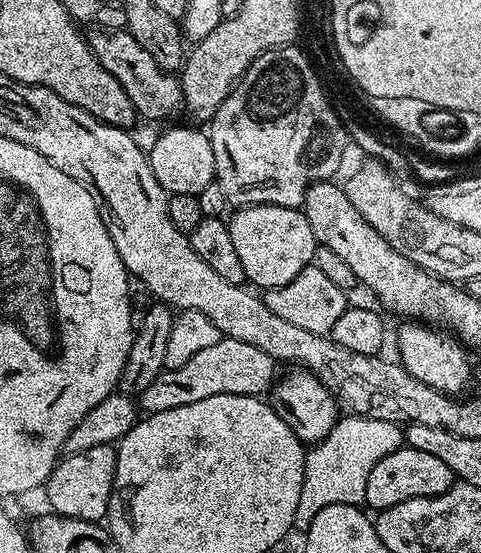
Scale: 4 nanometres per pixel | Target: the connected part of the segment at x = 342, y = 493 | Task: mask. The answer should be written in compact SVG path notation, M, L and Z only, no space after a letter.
M347 416L337 421L325 438L319 439L305 453L302 496L298 496L298 512L295 525L306 528L330 504L346 504L363 507L365 505L366 483L370 481L370 471L382 456L399 450L405 445L401 427L392 420L374 420L359 416Z

